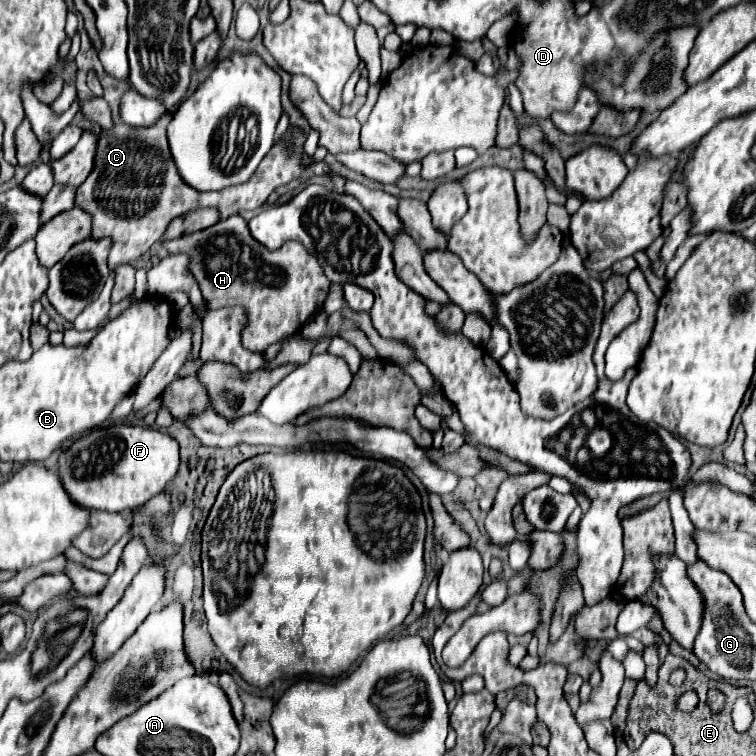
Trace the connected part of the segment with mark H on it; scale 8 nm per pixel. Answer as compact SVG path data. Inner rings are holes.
M238 214L208 230L166 242L164 248L190 256L190 270L210 308L244 306L248 310L250 322L244 328L242 342L252 352L264 352L270 344L282 342L290 334L302 330L308 318L322 310L324 290L330 286L320 264L304 246L286 242L280 250L270 252L248 234L248 224Z

